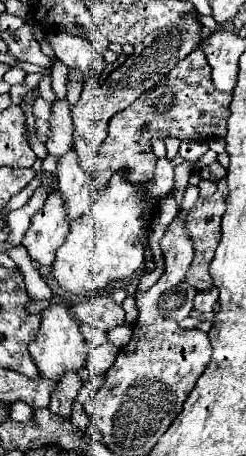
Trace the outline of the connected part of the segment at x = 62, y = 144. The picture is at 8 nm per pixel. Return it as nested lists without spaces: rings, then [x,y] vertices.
[[[56,98],[52,102],[52,112],[48,118],[50,132],[46,140],[48,154],[52,154],[56,160],[60,160],[70,148],[72,148],[72,118],[70,118],[70,102],[66,98]]]

